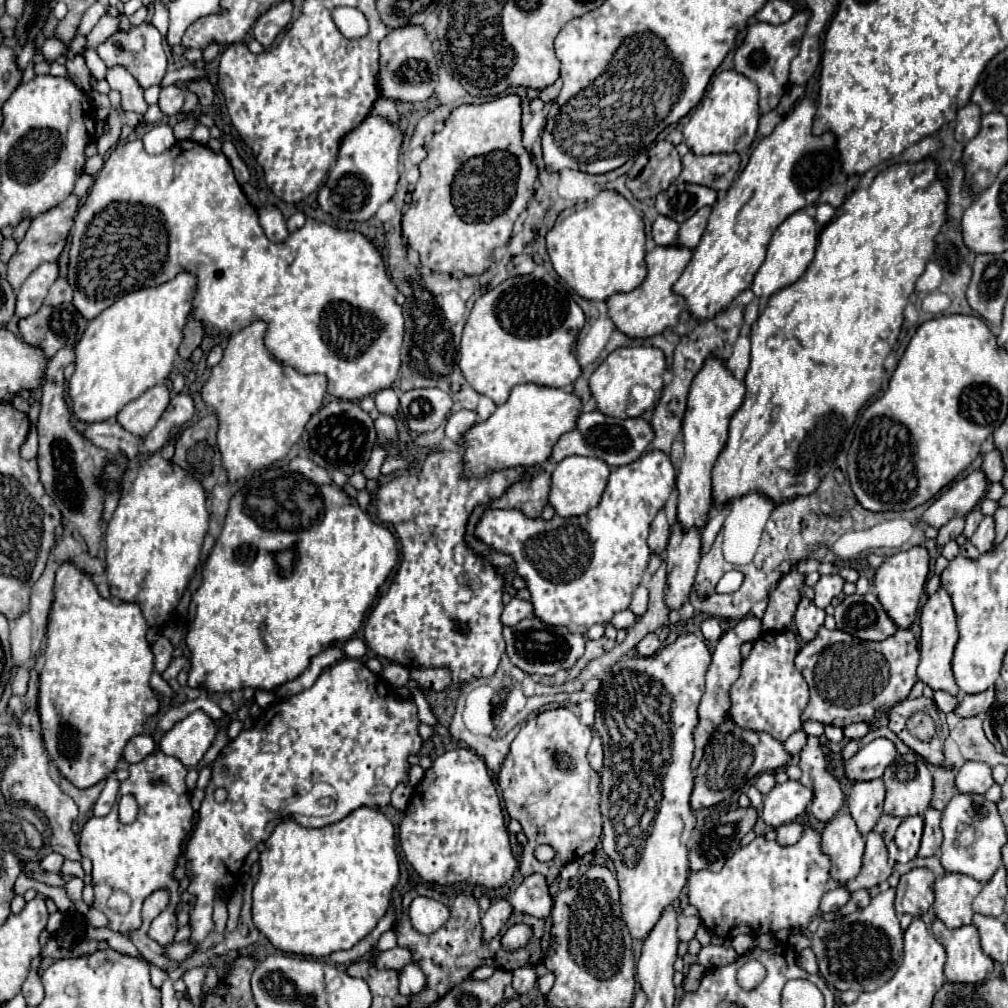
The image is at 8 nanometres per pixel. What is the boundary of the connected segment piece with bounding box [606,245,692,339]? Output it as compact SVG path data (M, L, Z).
M670 245L670 247L656 247L654 251L646 253L646 267L648 275L642 285L628 293L616 293L606 299L608 317L612 319L614 327L630 339L646 339L652 335L660 335L666 329L672 329L678 323L678 315L684 309L684 299L672 291L674 283L682 275L684 267L688 265L692 251L686 247Z

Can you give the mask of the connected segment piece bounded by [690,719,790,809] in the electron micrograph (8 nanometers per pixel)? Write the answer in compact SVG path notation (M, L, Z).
M732 719L720 723L720 727L710 737L708 745L704 747L704 757L698 765L698 775L694 783L694 791L690 797L692 809L712 807L722 799L730 797L742 785L752 781L756 775L764 771L776 771L790 761L790 755L784 751L782 743L772 739L768 733L756 733L750 729L742 729L734 725Z

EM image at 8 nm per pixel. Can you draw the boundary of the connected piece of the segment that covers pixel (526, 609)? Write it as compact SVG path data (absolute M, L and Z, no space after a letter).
M512 597L510 603L504 605L504 611L502 611L502 623L504 625L514 625L526 617L532 615L532 603L530 601L524 601L524 599L518 599L518 597Z

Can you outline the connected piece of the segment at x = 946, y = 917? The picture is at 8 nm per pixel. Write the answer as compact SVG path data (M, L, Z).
M946 873L934 883L934 913L956 929L972 923L972 899L982 891L982 883L962 873Z

